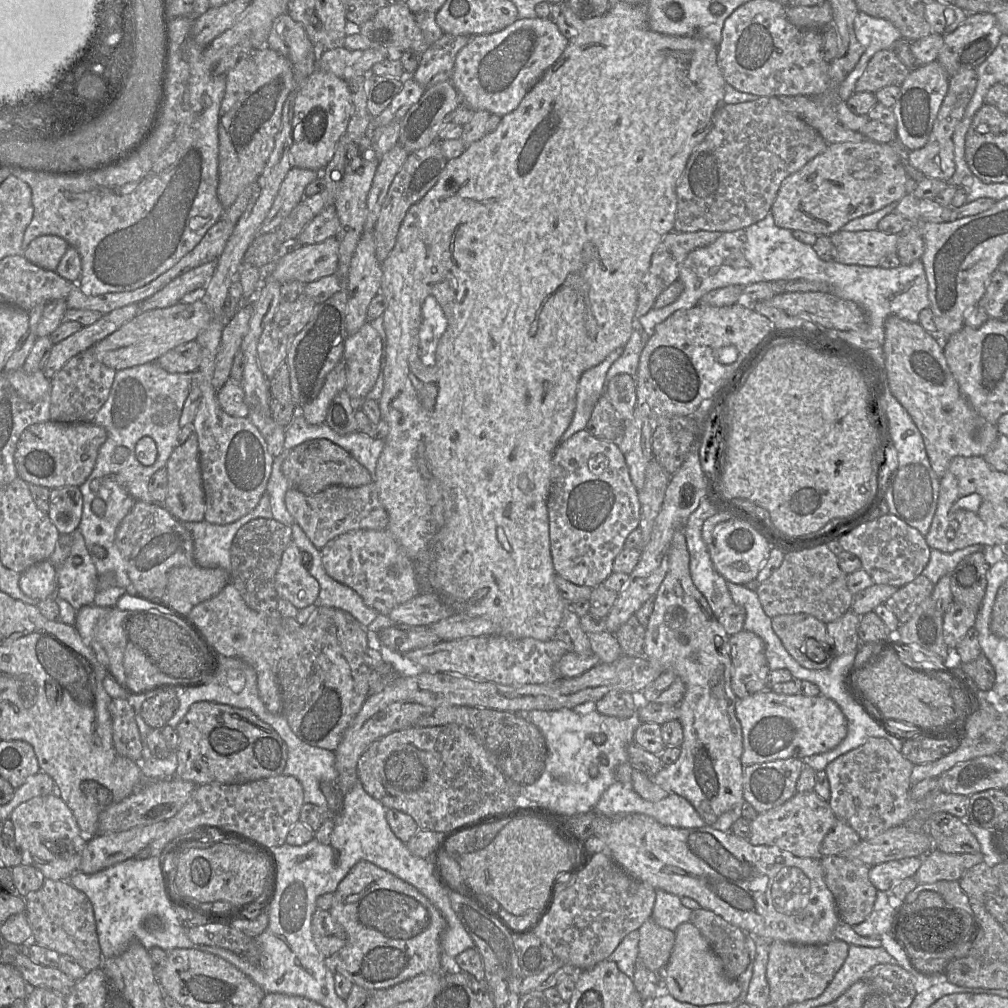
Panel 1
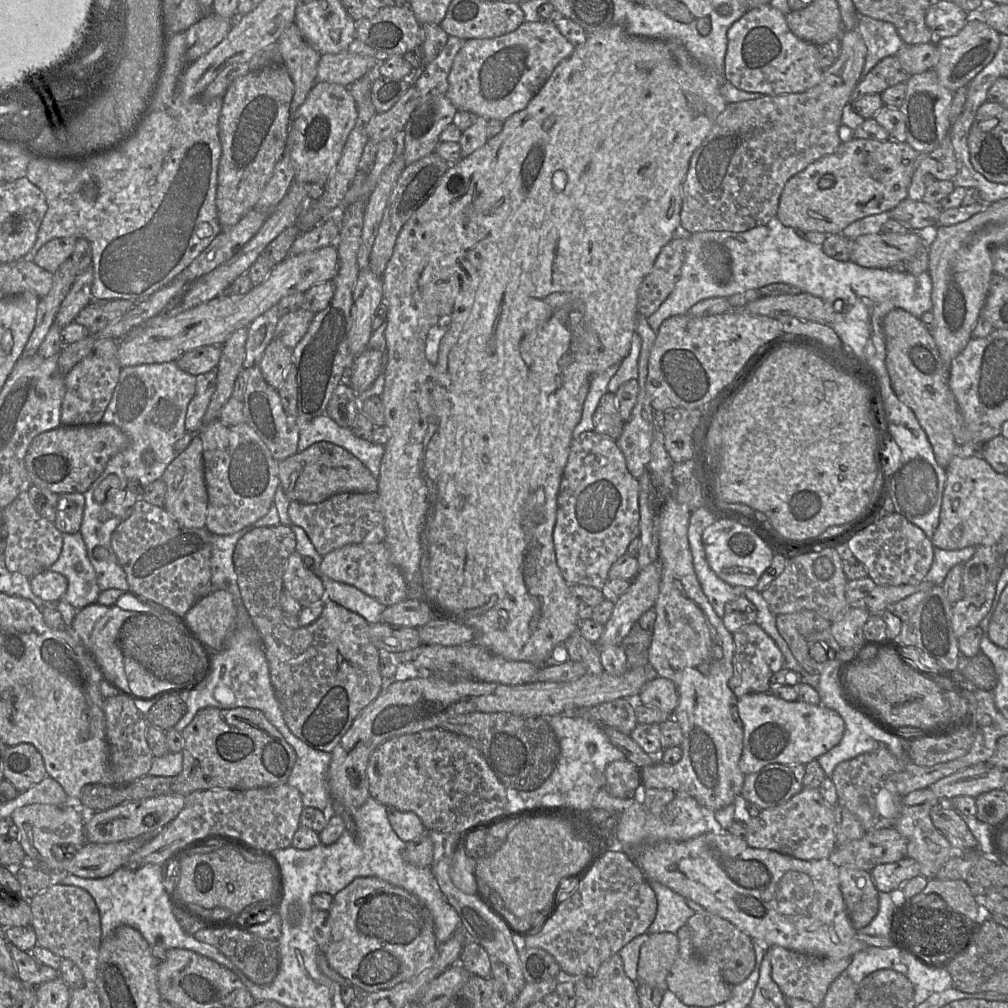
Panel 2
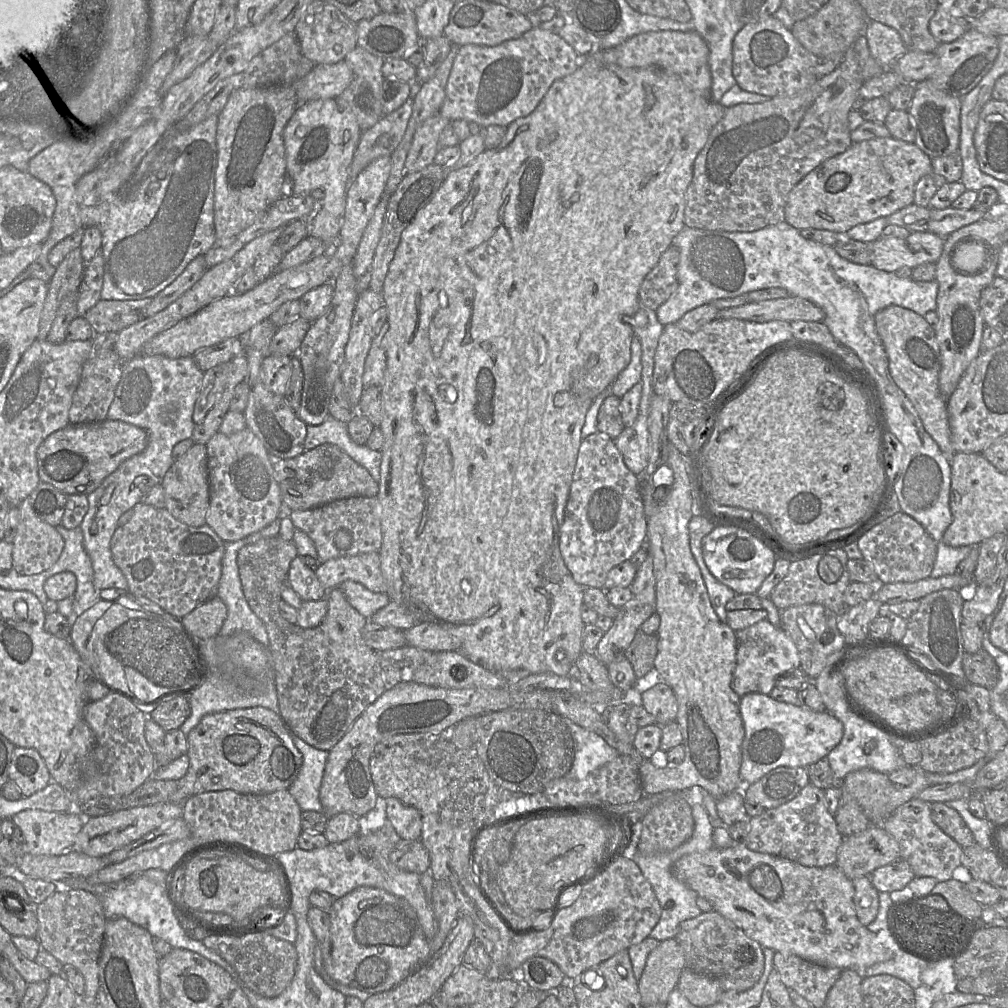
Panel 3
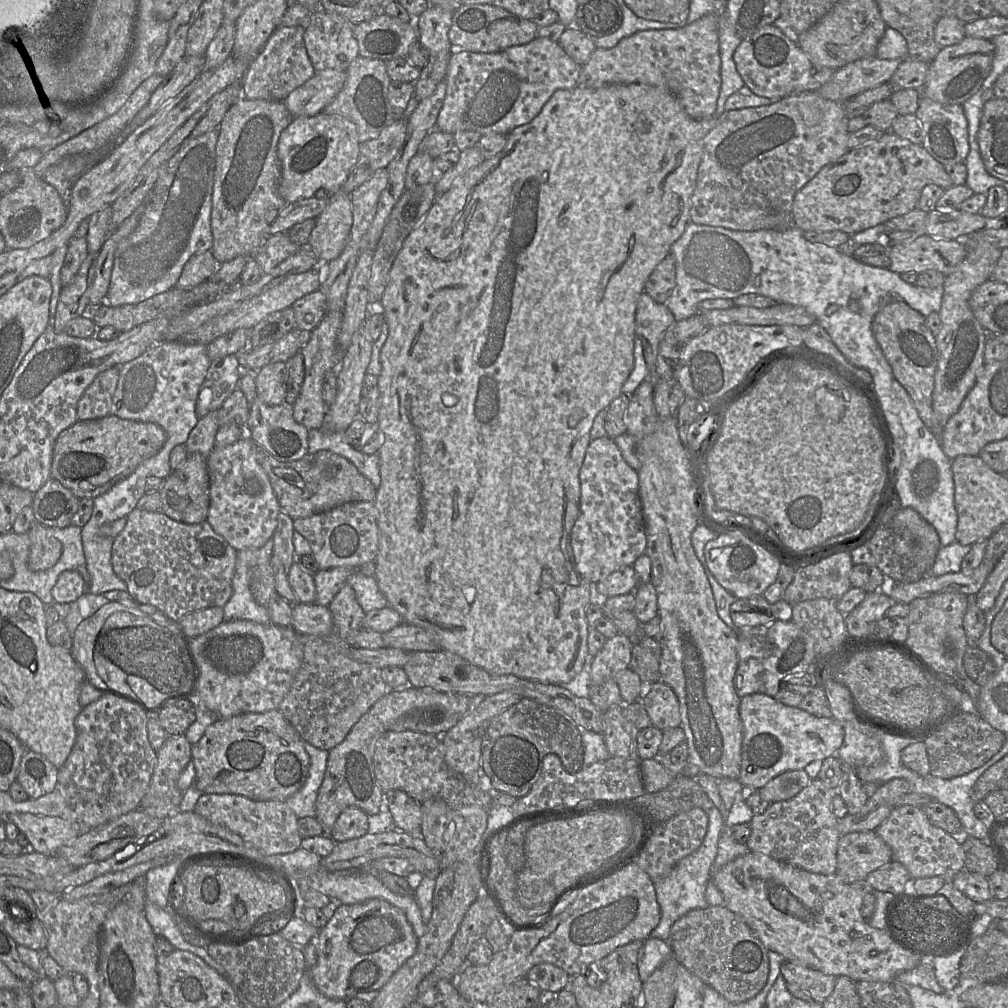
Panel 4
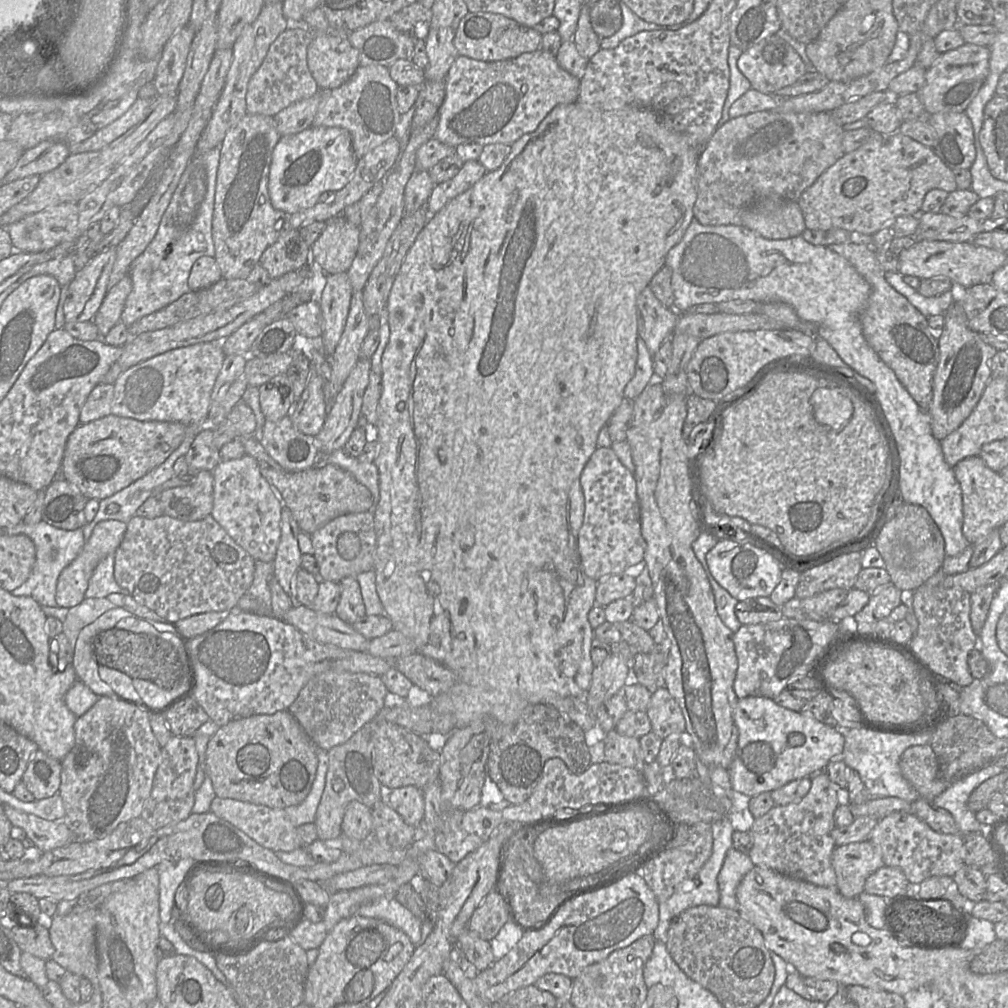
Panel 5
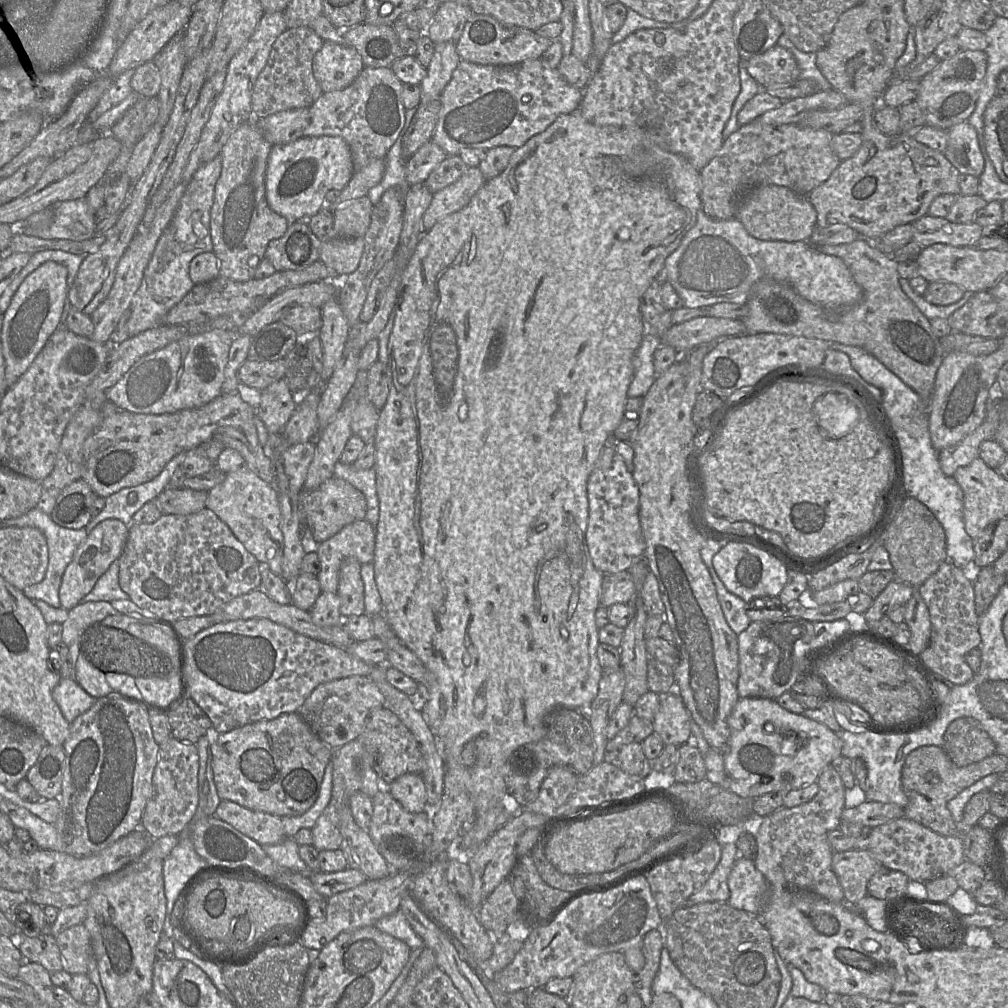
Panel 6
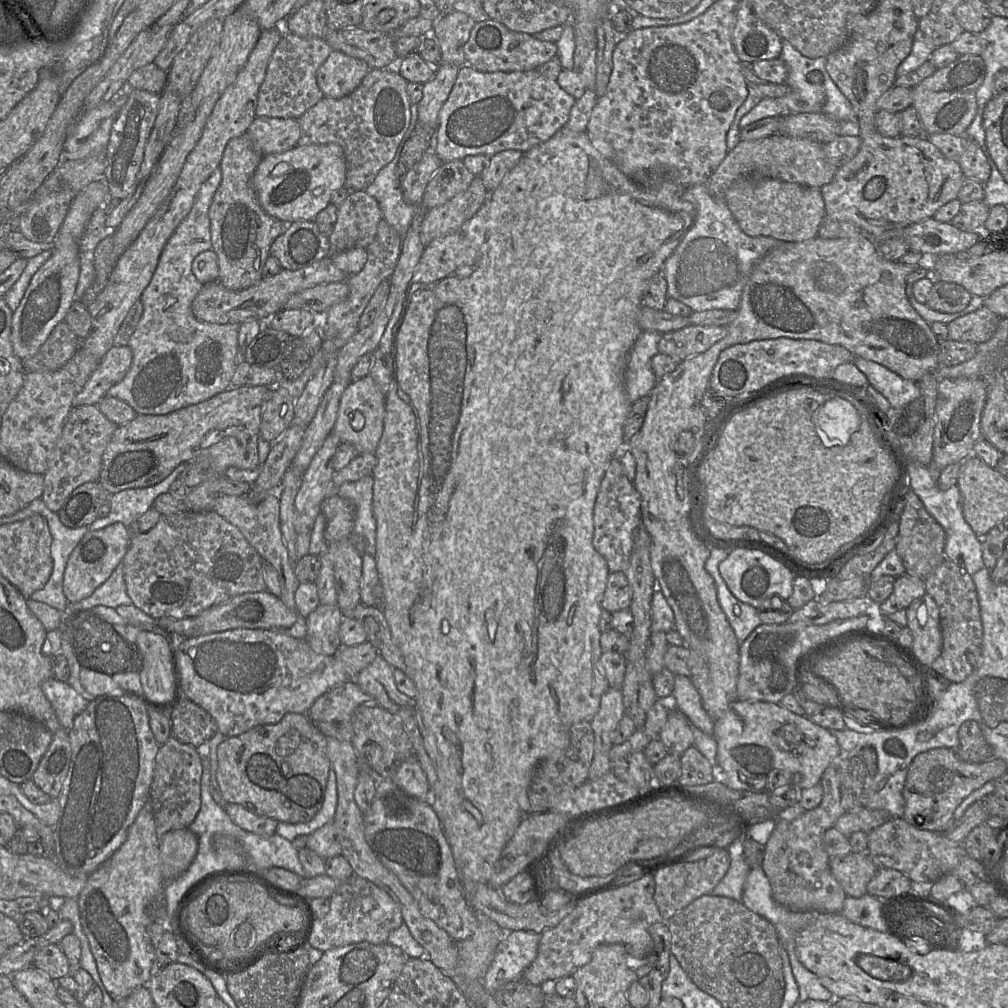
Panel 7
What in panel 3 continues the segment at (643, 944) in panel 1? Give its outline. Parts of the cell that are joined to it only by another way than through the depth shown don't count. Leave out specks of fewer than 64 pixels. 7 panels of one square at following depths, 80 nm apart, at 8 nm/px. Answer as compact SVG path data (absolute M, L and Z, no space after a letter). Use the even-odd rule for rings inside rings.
M675 938L660 941L647 957L638 979L642 1007L666 1004L685 968L684 951Z

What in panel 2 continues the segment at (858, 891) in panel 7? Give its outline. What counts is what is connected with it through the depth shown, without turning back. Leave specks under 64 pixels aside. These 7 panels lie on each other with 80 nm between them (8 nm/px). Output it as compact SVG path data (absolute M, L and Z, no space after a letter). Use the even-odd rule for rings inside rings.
M894 828L866 832L857 840L837 846L829 858L838 867L871 871L875 866L907 857L906 839Z

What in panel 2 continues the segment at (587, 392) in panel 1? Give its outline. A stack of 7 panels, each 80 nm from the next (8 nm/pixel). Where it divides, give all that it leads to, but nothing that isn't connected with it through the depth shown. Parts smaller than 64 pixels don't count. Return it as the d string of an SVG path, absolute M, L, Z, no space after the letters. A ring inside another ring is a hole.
M615 364L592 378L589 391L584 401L581 419L573 430L573 438L578 437L585 431L593 430L594 412L601 397L608 392L607 387L609 381L617 372L619 365L620 364Z

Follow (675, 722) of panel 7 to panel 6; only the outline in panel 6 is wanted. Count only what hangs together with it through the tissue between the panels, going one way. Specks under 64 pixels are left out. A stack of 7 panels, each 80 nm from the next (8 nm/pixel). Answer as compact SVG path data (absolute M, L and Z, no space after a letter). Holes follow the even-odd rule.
M677 692L662 695L652 724L665 745L686 744L692 734L691 716Z

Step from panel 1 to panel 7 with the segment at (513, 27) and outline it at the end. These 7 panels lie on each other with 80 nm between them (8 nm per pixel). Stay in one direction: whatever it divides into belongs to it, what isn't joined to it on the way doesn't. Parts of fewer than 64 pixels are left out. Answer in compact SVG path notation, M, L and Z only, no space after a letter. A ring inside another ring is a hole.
M466 64L459 68L449 97L439 112L439 123L435 131L435 152L442 162L463 160L468 155L483 154L491 157L510 149L525 153L546 142L565 127L575 102L557 81L544 77L538 69L482 72Z

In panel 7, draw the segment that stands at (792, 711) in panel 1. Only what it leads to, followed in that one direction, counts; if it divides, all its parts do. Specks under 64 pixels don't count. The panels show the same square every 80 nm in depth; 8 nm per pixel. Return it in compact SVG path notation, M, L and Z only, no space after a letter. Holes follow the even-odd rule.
M736 699L731 702L724 712L723 716L714 721L713 736L717 742L717 766L722 772L723 782L730 788L736 790L747 790L757 793L771 794L775 789L783 786L793 786L798 791L806 788L811 788L820 783L821 777L830 763L843 752L839 746L837 738L826 728L819 726L811 721L806 714L803 716L797 715L788 709L782 707L779 703L764 702L764 701L744 701Z

